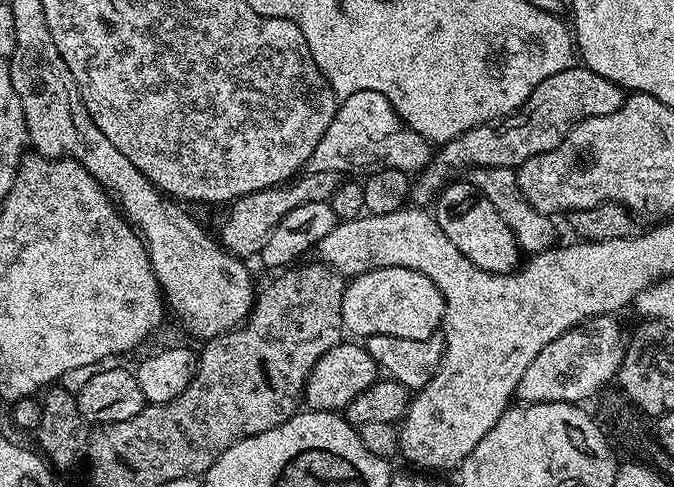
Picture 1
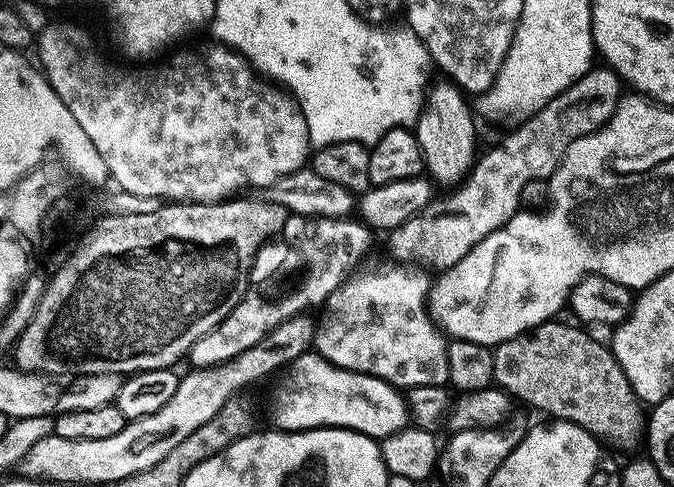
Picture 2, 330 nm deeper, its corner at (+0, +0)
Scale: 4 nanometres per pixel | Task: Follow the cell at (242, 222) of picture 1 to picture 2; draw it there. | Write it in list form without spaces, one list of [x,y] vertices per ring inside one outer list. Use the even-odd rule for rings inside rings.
[[[224,198],[219,202],[164,202],[158,210],[153,212],[139,212],[138,214],[116,214],[107,223],[100,224],[95,235],[80,252],[76,253],[75,260],[68,261],[68,267],[60,272],[56,281],[47,281],[40,292],[40,301],[36,303],[34,318],[22,330],[22,334],[16,339],[14,353],[16,352],[15,367],[22,372],[39,372],[52,378],[75,378],[77,376],[93,376],[94,374],[114,374],[123,377],[125,374],[135,374],[146,370],[158,370],[159,368],[172,368],[179,360],[187,357],[188,351],[214,326],[218,326],[238,306],[238,302],[244,297],[248,289],[248,272],[252,269],[252,259],[256,251],[260,249],[272,236],[283,233],[285,224],[289,220],[290,213],[287,208],[275,204],[263,198],[257,200],[234,200],[238,198]]]

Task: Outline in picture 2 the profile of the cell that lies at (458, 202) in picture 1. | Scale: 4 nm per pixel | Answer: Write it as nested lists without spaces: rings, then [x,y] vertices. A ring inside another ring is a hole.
[[[452,82],[436,84],[427,89],[422,97],[420,116],[416,119],[414,131],[416,141],[424,155],[427,173],[439,184],[456,186],[472,170],[477,159],[476,124],[468,109],[465,93]],[[466,100],[466,101],[464,101]]]

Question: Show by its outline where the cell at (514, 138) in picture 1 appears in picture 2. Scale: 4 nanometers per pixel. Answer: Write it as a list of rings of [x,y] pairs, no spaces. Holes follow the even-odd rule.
[[[292,216],[285,224],[285,232],[282,239],[284,244],[274,244],[276,242],[265,242],[256,251],[256,256],[252,259],[252,269],[248,272],[248,289],[244,292],[244,297],[226,314],[226,318],[214,330],[210,330],[188,351],[186,360],[193,369],[210,368],[214,365],[222,364],[230,358],[242,354],[242,350],[250,350],[266,334],[270,334],[284,322],[307,313],[308,309],[321,307],[329,294],[347,279],[351,271],[357,264],[370,244],[371,229],[363,221],[347,217],[329,216]]]

